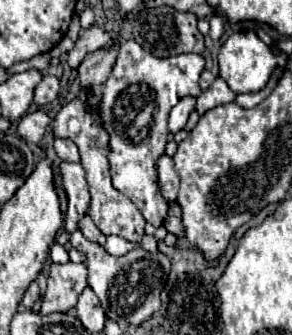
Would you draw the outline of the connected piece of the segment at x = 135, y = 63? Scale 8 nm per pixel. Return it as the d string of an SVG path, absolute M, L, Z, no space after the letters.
M122 41L114 69L104 85L100 101L102 127L110 135L110 173L112 183L122 191L144 215L148 223L160 227L164 223L168 203L164 201L158 175L156 159L164 153L168 137L168 113L178 99L200 93L198 77L204 71L204 57L196 53L176 55L158 59L146 53L136 41Z

